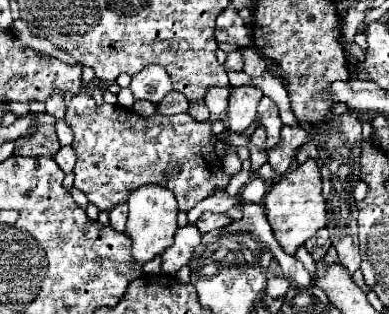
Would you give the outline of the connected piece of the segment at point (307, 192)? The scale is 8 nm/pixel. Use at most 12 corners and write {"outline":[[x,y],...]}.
{"outline":[[315,159],[275,181],[265,211],[285,253],[327,225]]}

